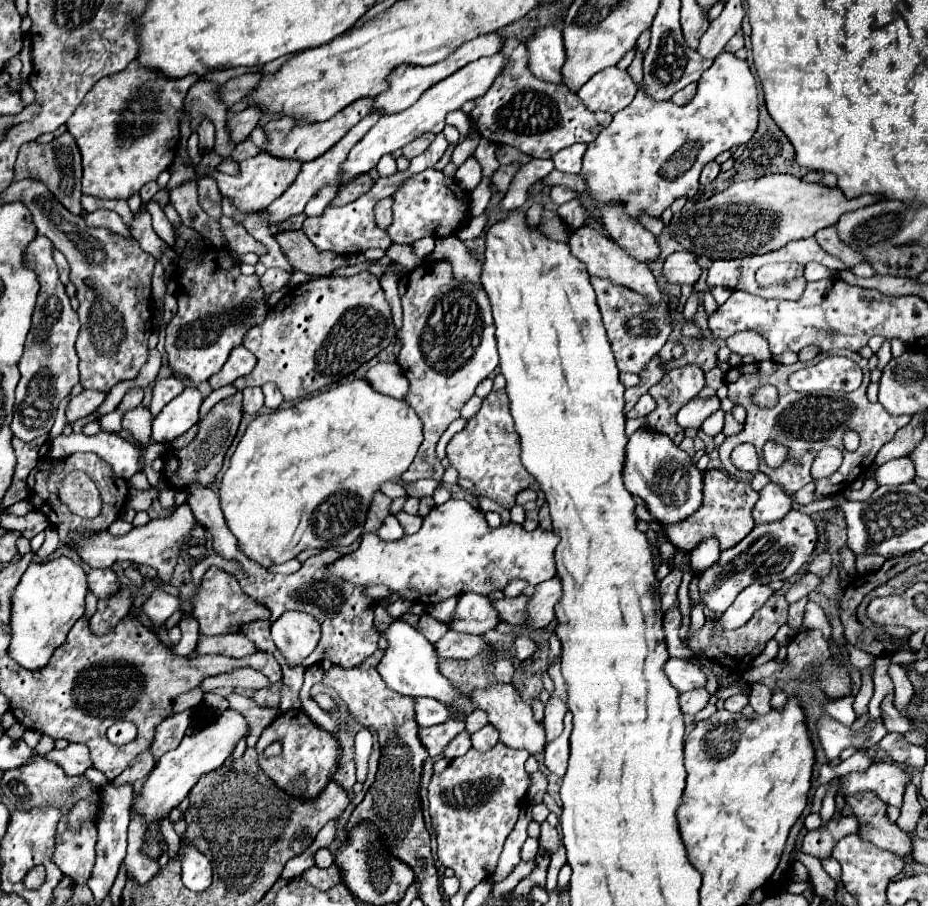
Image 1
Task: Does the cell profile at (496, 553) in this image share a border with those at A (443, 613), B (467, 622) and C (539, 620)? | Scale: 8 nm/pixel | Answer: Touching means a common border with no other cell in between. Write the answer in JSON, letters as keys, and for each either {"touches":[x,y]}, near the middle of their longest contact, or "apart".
{"A":{"touches":[443,600]},"B":{"touches":[473,592]},"C":{"touches":[546,580]}}

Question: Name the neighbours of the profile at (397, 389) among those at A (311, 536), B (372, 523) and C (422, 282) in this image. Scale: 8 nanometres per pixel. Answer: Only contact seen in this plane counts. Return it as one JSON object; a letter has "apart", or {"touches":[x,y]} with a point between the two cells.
{"A":{"touches":[379,392]},"B":"apart","C":{"touches":[404,376]}}

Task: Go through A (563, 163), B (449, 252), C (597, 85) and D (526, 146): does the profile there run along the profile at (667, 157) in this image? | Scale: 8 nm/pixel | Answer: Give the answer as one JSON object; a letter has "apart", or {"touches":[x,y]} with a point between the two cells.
{"A":{"touches":[582,157]},"B":"apart","C":{"touches":[630,103]},"D":{"touches":[602,129]}}

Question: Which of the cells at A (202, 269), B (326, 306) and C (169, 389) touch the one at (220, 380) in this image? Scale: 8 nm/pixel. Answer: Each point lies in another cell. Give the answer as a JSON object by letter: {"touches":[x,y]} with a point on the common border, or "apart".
{"A":{"touches":[226,361]},"B":{"touches":[254,365]},"C":"apart"}

